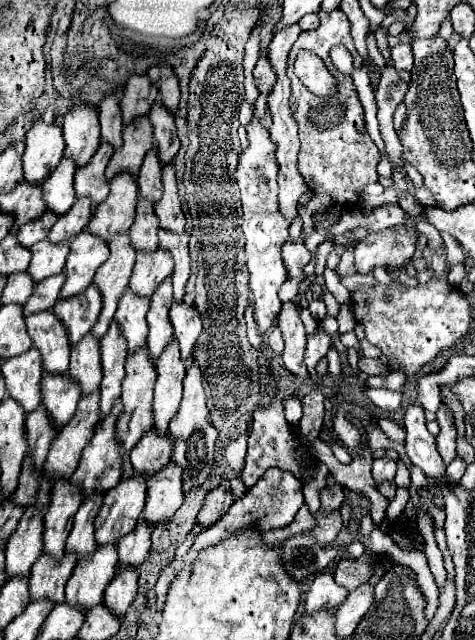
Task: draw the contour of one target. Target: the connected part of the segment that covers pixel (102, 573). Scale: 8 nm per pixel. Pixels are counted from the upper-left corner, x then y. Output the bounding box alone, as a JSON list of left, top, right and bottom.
[66,547,116,609]

